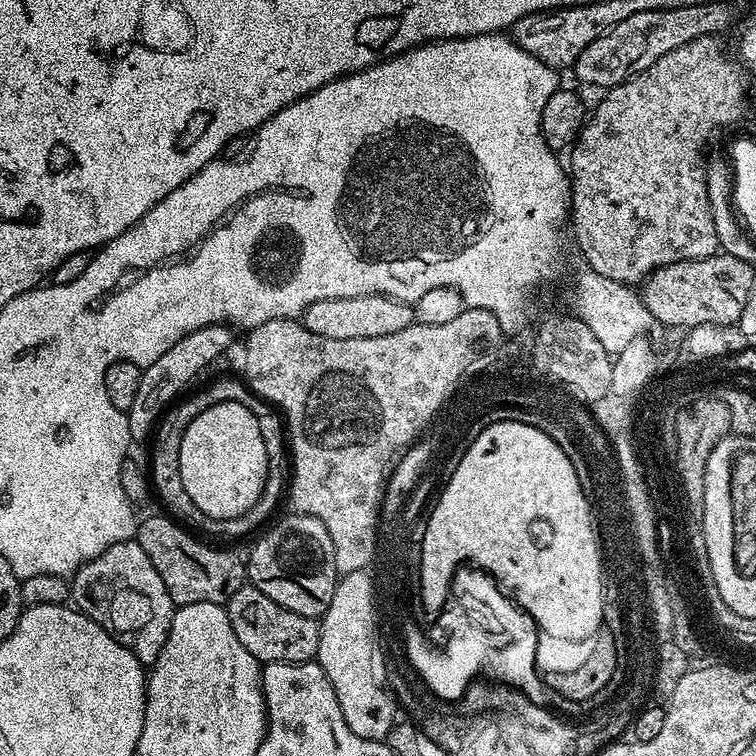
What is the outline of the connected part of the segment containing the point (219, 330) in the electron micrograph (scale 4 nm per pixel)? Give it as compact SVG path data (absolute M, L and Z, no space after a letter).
M211 324L202 330L194 330L190 334L186 334L186 338L174 342L174 346L170 346L170 350L166 350L166 354L162 354L162 358L150 362L150 366L146 366L141 371L138 395L134 398L134 406L130 406L130 410L126 413L133 441L147 441L151 437L160 417L185 391L183 388L203 368L210 367L231 346L232 335L234 335L233 329L227 324Z

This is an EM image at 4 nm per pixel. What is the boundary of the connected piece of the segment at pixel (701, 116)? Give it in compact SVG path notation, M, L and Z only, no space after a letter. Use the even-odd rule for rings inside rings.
M699 36L696 40L686 42L678 46L678 50L670 50L654 66L642 70L636 76L622 81L618 86L607 89L596 108L596 113L591 113L590 119L581 128L575 144L570 149L572 155L572 168L570 164L570 224L572 220L572 232L576 235L576 244L584 255L584 260L589 269L602 278L610 278L619 284L629 286L639 285L648 279L648 275L655 268L661 268L674 262L683 260L697 260L707 256L717 255L720 243L714 234L714 218L710 214L710 202L706 194L706 178L704 169L706 167L705 157L700 157L700 151L704 148L704 139L711 134L715 128L723 124L736 124L744 116L744 99L748 96L748 88L744 85L744 72L739 68L741 65L735 59L727 60L724 52L720 49L719 39L716 36Z

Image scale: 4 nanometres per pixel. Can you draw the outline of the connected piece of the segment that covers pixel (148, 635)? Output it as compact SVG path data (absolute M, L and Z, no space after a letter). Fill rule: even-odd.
M135 539L123 540L114 546L110 546L102 554L98 554L98 558L93 560L85 560L81 564L80 569L75 572L70 580L70 600L79 611L85 612L94 622L98 622L98 626L105 628L109 634L116 639L122 646L126 646L126 650L130 650L130 654L134 654L134 658L138 658L140 663L145 666L150 666L158 658L158 654L162 650L162 646L166 642L166 638L170 634L170 622L172 621L172 614L174 605L170 594L166 590L166 582L162 582L162 577L158 575L158 570L154 570L154 562L150 562L150 558L146 558L146 550L142 550L142 546L136 544Z

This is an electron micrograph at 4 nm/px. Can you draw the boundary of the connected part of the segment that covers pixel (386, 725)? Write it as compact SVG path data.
M345 572L337 579L334 598L330 598L330 606L318 620L320 637L314 660L326 678L330 678L334 694L338 694L338 706L342 706L346 726L350 726L358 738L387 741L390 730L398 723L398 701L383 685L383 677L380 676L380 655L374 650L372 635L370 597L365 576L351 576Z

